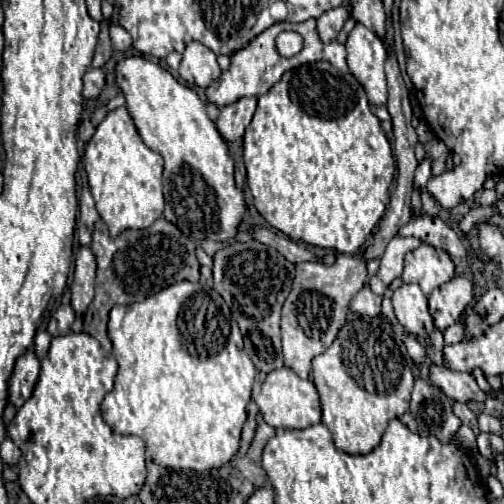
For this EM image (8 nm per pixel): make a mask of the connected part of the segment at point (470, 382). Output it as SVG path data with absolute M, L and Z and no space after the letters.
M431 366L431 380L455 402L485 402L487 394L467 372L453 372L447 366Z

